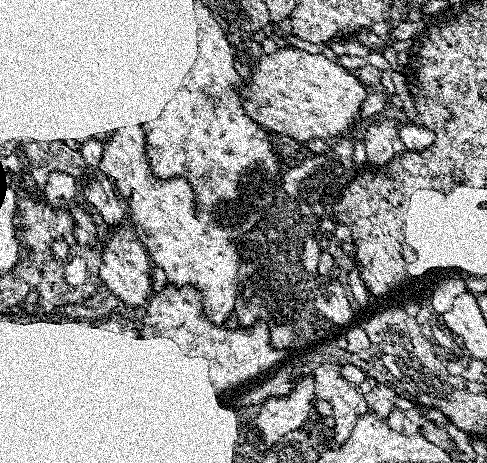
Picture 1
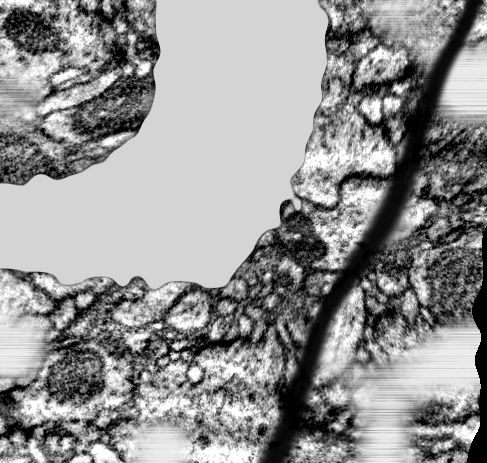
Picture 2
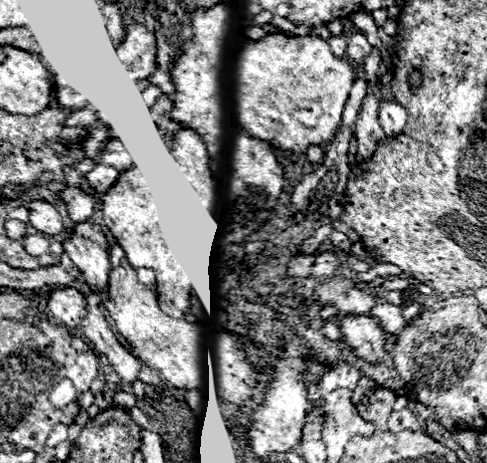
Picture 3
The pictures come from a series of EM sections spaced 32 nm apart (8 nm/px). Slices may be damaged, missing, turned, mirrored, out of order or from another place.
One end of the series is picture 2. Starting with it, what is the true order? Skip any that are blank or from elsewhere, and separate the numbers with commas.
2, 1, 3

